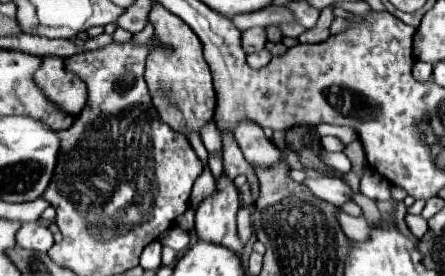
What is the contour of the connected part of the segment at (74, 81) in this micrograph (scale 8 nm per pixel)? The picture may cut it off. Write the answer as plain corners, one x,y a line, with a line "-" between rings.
46,57
42,67
36,71
34,81
40,85
46,97
60,105
66,113
78,115
88,99
86,83
76,73
66,71
64,57

